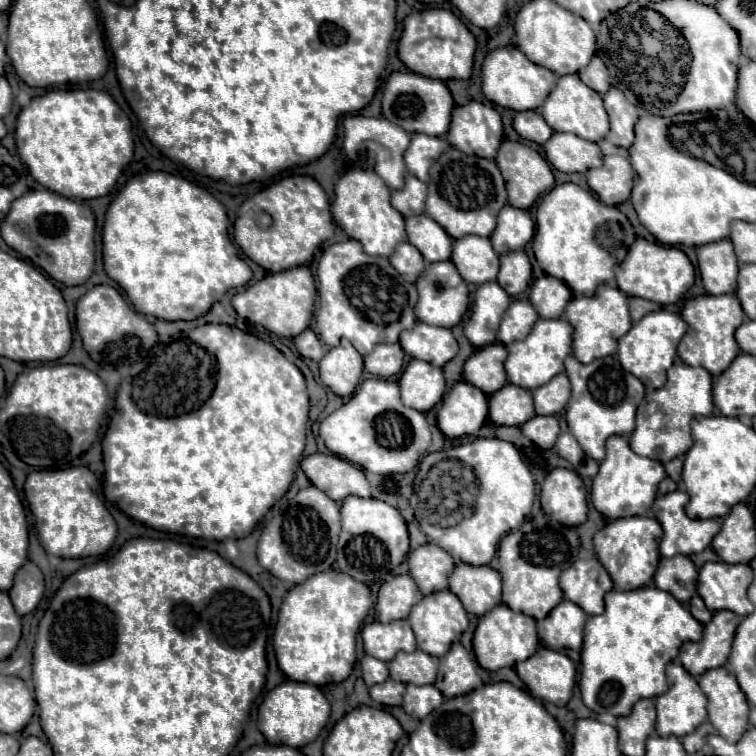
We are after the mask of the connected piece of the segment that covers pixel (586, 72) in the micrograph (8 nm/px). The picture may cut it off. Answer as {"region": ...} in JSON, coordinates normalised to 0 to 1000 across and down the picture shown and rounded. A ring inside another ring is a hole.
{"region":[[[787,71],[784,79],[776,85],[776,90],[771,90],[771,93],[766,95],[766,103],[769,103],[779,116],[784,116],[784,119],[792,122],[792,124],[800,124],[800,122],[808,116],[803,87],[798,85],[798,79],[795,79],[790,71]]]}

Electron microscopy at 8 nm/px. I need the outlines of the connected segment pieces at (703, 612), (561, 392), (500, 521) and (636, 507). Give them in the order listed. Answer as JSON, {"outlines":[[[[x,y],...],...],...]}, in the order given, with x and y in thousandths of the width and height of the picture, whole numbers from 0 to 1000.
{"outlines":[[[[919,786],[914,794],[911,794],[911,799],[909,799],[909,804],[911,804],[911,810],[927,823],[927,825],[935,825],[938,820],[940,820],[940,810],[933,804],[933,799],[930,799],[930,794]]],[[[747,492],[737,495],[729,505],[724,505],[716,513],[705,516],[705,529],[708,529],[708,545],[710,548],[737,548],[742,545],[755,526],[755,513],[753,513],[753,500]]],[[[631,579],[626,585],[589,595],[589,603],[604,603],[604,608],[615,608],[615,614],[631,624],[631,640],[636,640],[636,651],[631,651],[631,672],[626,672],[626,683],[620,683],[620,688],[610,688],[604,698],[589,698],[589,704],[567,704],[565,712],[570,720],[583,720],[583,725],[589,725],[597,735],[604,735],[610,743],[626,749],[647,746],[657,730],[660,714],[673,701],[687,698],[694,683],[702,677],[708,661],[705,627],[689,608],[681,587],[660,579]]],[[[806,577],[803,603],[792,616],[790,630],[784,632],[782,664],[806,688],[845,683],[861,672],[869,656],[869,643],[877,632],[880,632],[880,619],[872,608],[861,608],[861,606],[840,601],[827,577]]]]}

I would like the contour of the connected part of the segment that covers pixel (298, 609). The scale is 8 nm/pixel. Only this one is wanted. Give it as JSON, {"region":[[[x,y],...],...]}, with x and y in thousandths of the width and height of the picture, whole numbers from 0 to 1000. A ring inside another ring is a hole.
{"region":[[[446,754],[419,757],[419,762],[388,775],[372,799],[361,839],[369,884],[382,899],[417,907],[454,902],[467,886],[472,836],[491,799],[488,778]]]}

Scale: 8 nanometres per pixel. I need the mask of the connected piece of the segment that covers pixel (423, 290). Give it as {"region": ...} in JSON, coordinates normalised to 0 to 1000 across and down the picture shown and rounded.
{"region":[[[597,344],[589,347],[573,347],[562,352],[562,360],[557,362],[557,370],[552,370],[552,386],[554,386],[554,399],[549,405],[549,415],[557,426],[567,431],[586,431],[586,434],[599,434],[604,431],[618,407],[620,407],[620,378],[615,370],[610,370],[610,362],[604,354],[599,354]]]}

